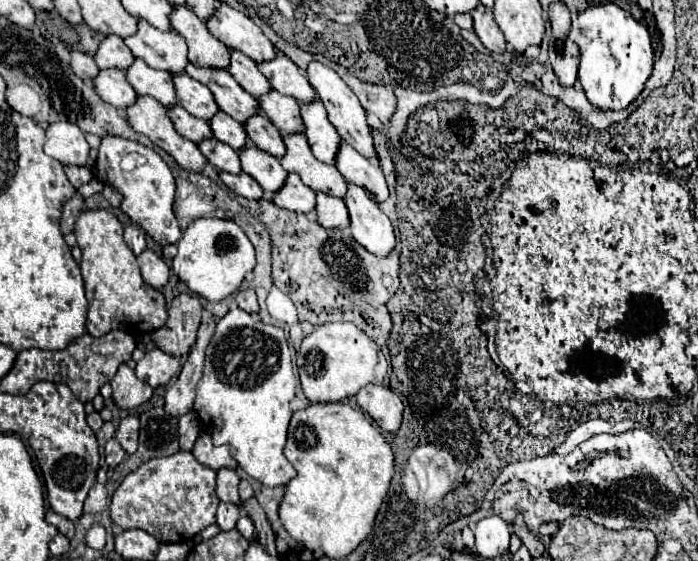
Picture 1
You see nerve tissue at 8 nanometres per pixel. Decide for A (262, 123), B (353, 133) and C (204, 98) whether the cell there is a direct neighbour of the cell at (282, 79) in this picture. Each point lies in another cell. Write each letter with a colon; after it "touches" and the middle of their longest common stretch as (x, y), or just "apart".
A: apart
B: touches (310, 83)
C: apart

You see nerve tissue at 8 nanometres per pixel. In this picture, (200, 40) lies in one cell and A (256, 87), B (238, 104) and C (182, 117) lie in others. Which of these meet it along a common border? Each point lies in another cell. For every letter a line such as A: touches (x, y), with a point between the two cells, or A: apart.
A: touches (229, 58)
B: touches (206, 66)
C: apart

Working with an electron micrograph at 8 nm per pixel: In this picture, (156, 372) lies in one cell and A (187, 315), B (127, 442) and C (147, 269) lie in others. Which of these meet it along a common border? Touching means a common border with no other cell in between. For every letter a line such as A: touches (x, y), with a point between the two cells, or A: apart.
A: touches (166, 352)
B: apart
C: apart

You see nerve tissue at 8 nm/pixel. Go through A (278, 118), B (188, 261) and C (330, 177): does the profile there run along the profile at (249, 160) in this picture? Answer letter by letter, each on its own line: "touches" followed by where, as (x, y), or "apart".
A: apart
B: apart
C: touches (282, 167)

